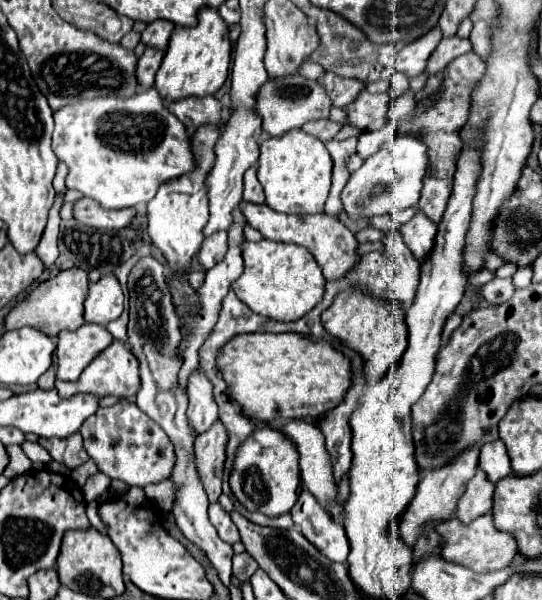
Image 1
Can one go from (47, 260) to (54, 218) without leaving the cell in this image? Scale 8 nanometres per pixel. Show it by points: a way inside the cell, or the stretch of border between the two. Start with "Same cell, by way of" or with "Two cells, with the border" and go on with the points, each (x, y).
Same cell, by way of (50, 239)

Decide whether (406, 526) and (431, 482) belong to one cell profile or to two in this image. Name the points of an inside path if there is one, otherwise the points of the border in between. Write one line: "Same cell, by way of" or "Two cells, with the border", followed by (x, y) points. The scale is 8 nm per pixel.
Same cell, by way of (411, 525)

